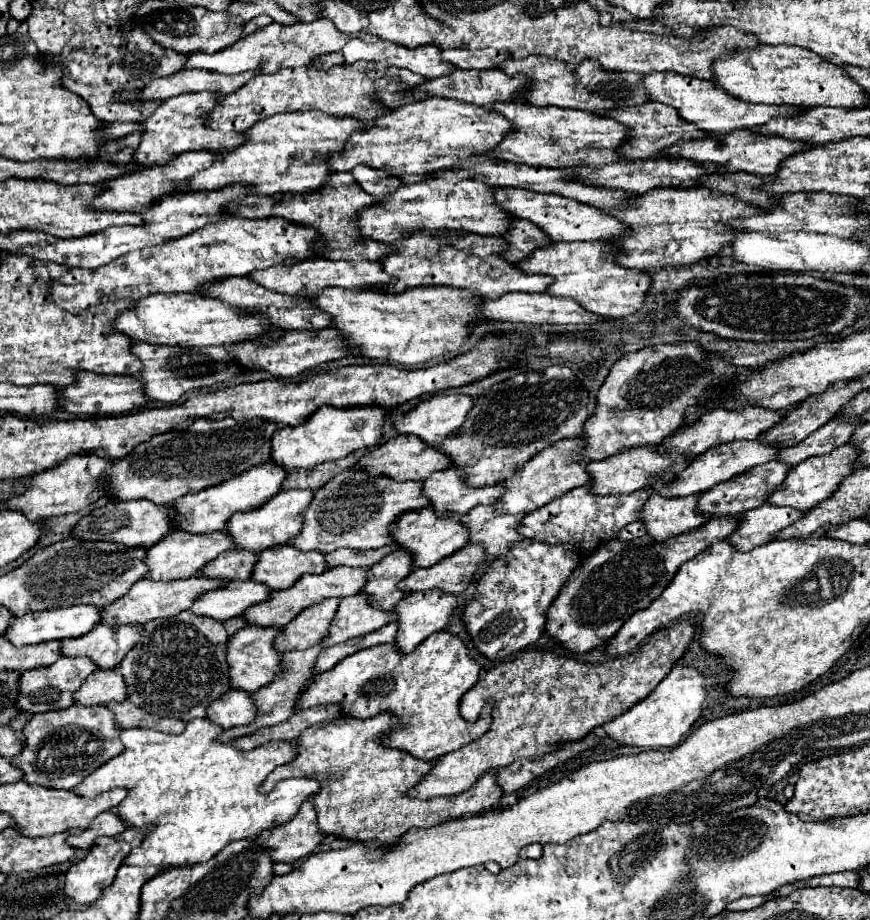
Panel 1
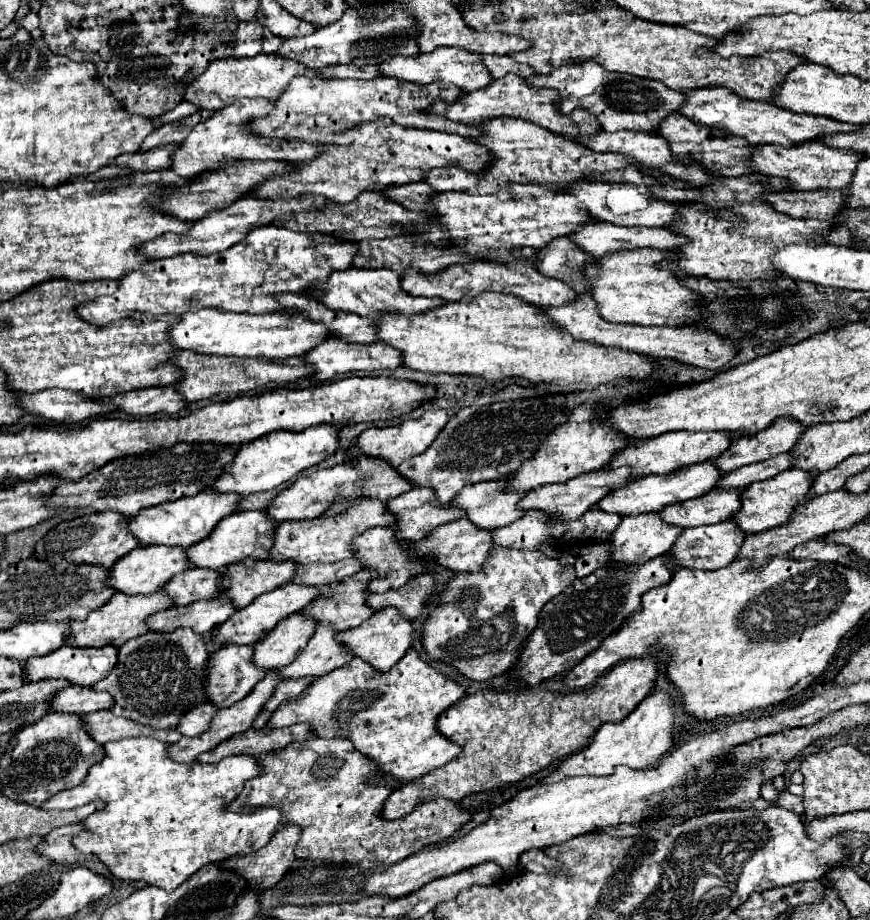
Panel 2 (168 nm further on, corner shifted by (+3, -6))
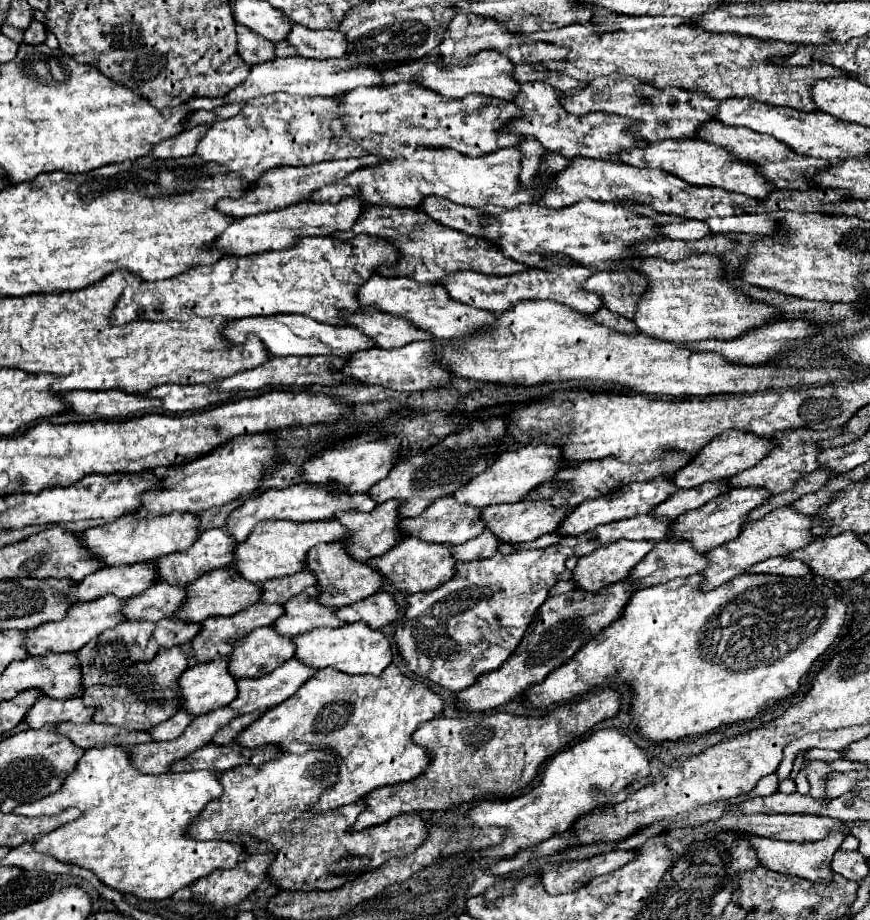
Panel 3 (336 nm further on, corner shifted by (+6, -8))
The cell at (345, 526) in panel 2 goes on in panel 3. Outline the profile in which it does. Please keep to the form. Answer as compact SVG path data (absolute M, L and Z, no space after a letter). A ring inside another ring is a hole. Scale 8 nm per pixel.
M331 519L331 521L311 521L311 523L293 523L293 521L267 521L259 523L249 537L235 547L235 569L241 577L263 583L265 579L285 577L307 569L307 551L317 543L341 541L347 535L347 529Z

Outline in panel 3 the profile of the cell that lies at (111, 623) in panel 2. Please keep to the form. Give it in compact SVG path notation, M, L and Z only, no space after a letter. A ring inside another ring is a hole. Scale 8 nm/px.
M105 595L101 599L95 599L91 603L77 603L67 611L67 615L61 621L43 623L31 631L27 631L27 651L29 655L45 655L45 653L73 653L85 647L91 639L97 639L103 631L117 627L117 623L123 623L123 601L115 599L113 595Z

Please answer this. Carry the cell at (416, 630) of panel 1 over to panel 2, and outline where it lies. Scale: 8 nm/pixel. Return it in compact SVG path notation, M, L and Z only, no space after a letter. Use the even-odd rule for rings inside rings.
M386 607L382 611L376 611L370 619L366 619L356 629L340 631L336 635L336 639L354 657L360 657L362 661L368 661L376 671L390 671L392 665L396 665L412 645L412 623L406 621L394 607Z

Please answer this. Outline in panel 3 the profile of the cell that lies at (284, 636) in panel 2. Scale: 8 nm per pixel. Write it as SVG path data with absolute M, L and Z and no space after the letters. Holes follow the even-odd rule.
M259 627L235 645L229 657L229 671L233 677L263 677L295 657L295 643L291 637L279 635L275 627Z

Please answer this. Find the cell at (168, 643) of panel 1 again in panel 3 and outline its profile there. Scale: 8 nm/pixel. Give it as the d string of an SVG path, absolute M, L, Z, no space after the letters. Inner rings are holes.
M175 645L171 649L159 649L159 653L151 661L139 661L131 665L117 685L87 687L83 691L83 703L97 707L93 715L95 723L109 723L121 725L125 729L129 727L135 731L147 731L149 727L171 719L181 709L183 697L177 679L187 669L187 661L189 657L181 649L181 645Z

